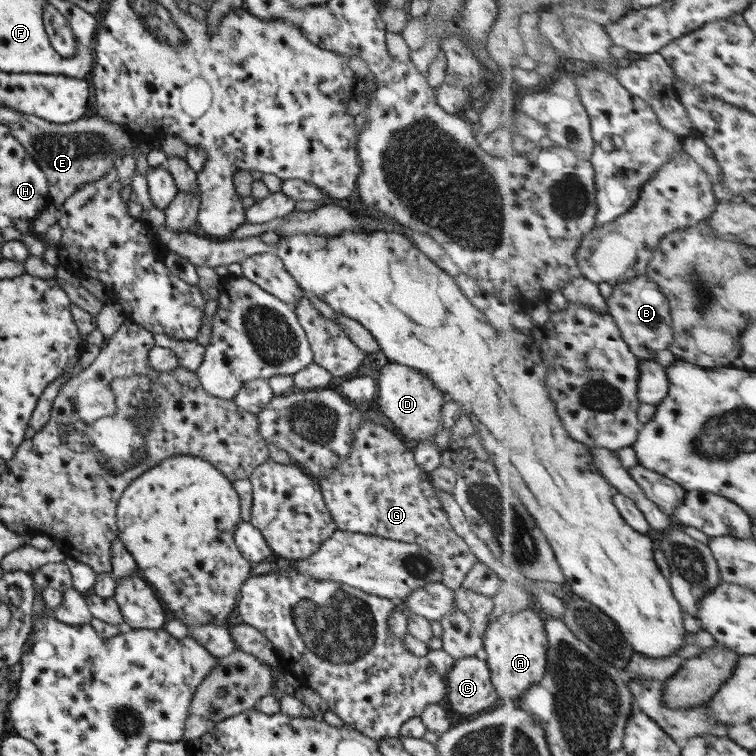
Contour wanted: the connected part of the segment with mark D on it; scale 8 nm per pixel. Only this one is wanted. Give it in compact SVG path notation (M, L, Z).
M389 362L379 369L376 389L376 408L391 421L394 432L405 437L409 444L435 437L443 430L440 409L446 398L417 370Z

